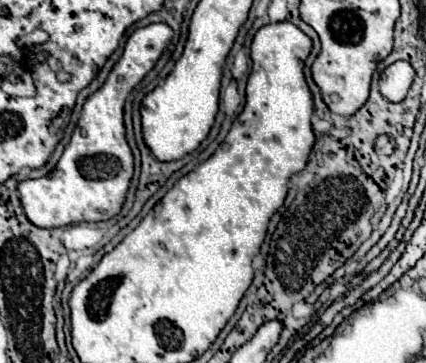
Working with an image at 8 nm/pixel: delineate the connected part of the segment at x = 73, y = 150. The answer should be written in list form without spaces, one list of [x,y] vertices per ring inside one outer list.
[[[152,23],[136,29],[128,37],[124,53],[104,85],[84,103],[78,129],[72,133],[56,169],[46,177],[22,181],[18,185],[24,213],[36,227],[50,229],[82,221],[106,221],[120,213],[134,175],[134,157],[124,129],[124,101],[156,65],[170,39],[172,29],[166,23]]]

